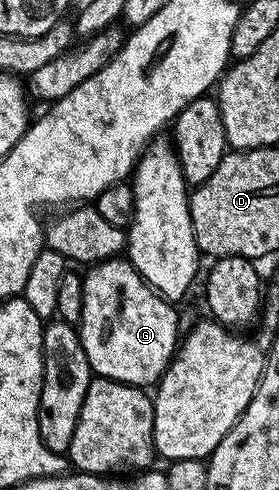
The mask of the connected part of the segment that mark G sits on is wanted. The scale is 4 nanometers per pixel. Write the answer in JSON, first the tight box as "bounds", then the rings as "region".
{"bounds":[77,258,181,385],"region":[[[126,258],[102,260],[86,272],[77,331],[92,373],[119,383],[154,385],[171,364],[181,340],[176,305],[153,291]]]}

